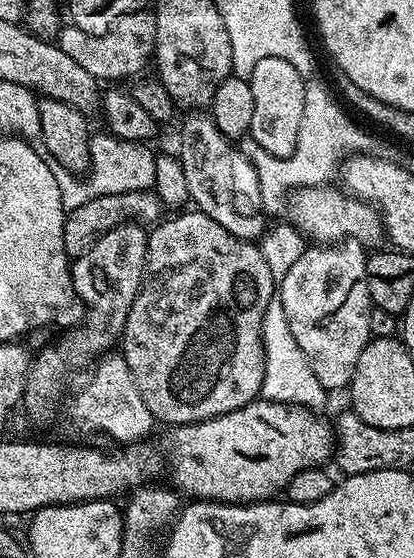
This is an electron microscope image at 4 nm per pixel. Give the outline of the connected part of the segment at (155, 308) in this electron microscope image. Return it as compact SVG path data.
M196 208L190 211L190 214L174 213L177 214L174 218L166 217L148 231L145 275L141 278L141 290L131 304L129 315L119 335L120 353L125 355L127 368L131 368L131 376L135 376L135 384L139 384L139 396L143 396L143 404L147 404L147 408L158 423L169 422L170 427L185 426L189 422L202 422L208 418L223 416L227 412L235 412L243 408L248 402L258 401L265 371L261 325L267 308L275 298L275 283L271 276L271 268L267 268L267 260L263 260L260 245L256 241L244 242L239 236L231 236L231 232L223 228L223 224L215 224L211 216L201 213Z

